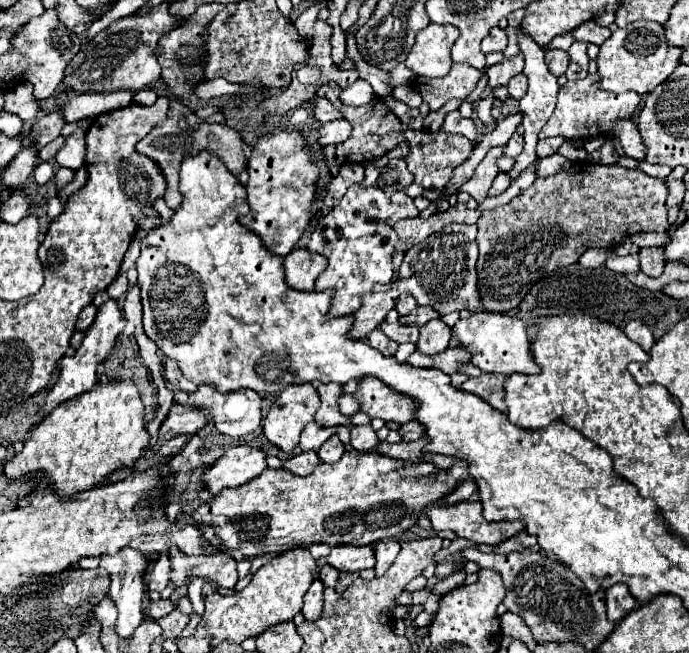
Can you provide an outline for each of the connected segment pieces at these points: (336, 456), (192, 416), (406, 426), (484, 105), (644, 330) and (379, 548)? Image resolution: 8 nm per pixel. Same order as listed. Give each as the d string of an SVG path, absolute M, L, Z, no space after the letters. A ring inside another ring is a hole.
M331 435L331 437L319 447L317 455L319 455L319 459L325 461L325 463L335 463L335 461L341 459L343 451L345 451L345 447L343 447L343 443L339 441L339 437L337 437L337 435Z
M173 405L171 413L159 427L157 447L161 447L165 441L179 437L179 435L195 435L205 423L207 423L207 417L199 409Z
M407 421L399 427L399 435L403 441L415 441L423 435L423 427L417 421Z
M492 93L488 97L481 99L476 109L477 117L487 126L493 125L495 121L491 116L491 110L494 100L495 96Z
M629 321L625 325L625 333L627 333L627 337L631 337L631 341L639 343L643 347L643 351L651 349L653 333L651 333L651 329L643 321Z
M379 541L373 545L373 549L375 549L375 557L377 557L375 573L381 577L395 561L395 557L399 553L399 543L397 541Z

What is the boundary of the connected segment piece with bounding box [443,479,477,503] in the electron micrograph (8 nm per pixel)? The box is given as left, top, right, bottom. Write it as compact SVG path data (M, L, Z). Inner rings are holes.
M473 479L463 481L463 485L459 485L459 489L455 489L455 493L447 495L443 501L447 503L459 503L463 499L475 499L477 497L477 483Z

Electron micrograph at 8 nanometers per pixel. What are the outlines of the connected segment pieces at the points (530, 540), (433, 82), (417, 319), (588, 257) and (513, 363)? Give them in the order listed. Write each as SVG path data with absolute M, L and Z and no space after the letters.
M521 531L515 537L499 543L495 547L487 547L487 549L491 549L487 553L511 553L511 551L523 551L523 549L535 547L535 545L537 545L537 537L535 535L529 535L527 531Z
M455 63L445 77L439 77L439 79L417 77L413 81L413 87L421 93L423 101L431 107L431 111L437 111L449 99L463 101L475 89L479 77L481 77L479 69L475 69L471 65Z
M419 305L417 309L415 309L415 313L409 313L409 315L405 315L405 317L399 317L399 321L403 321L403 323L407 323L407 325L425 325L429 319L435 319L435 317L439 317L439 313L433 309L433 307L429 307L429 305Z
M589 249L589 251L579 259L579 263L581 263L583 267L587 267L587 269L595 269L595 267L605 265L607 257L609 257L609 251L607 251L607 249Z
M471 313L469 319L459 319L455 323L455 327L451 329L453 337L449 347L463 347L471 353L471 363L475 367L479 367L483 373L503 373L503 375L511 375L511 373L539 373L539 367L535 365L535 361L531 359L529 353L529 337L525 331L525 325L521 319L511 317L507 313Z

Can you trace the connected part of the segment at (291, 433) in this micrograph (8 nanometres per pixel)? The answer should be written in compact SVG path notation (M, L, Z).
M313 383L287 385L271 405L263 433L269 441L289 453L299 443L299 435L319 409L319 395Z

